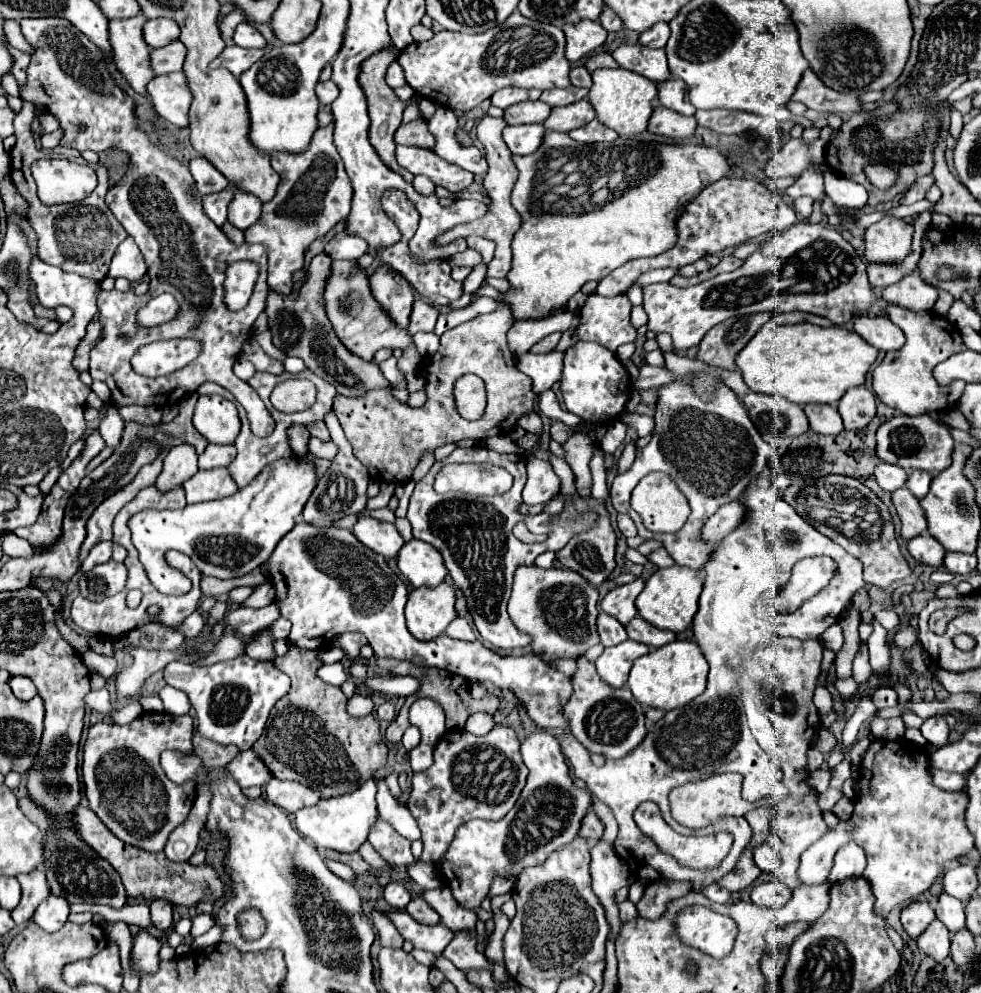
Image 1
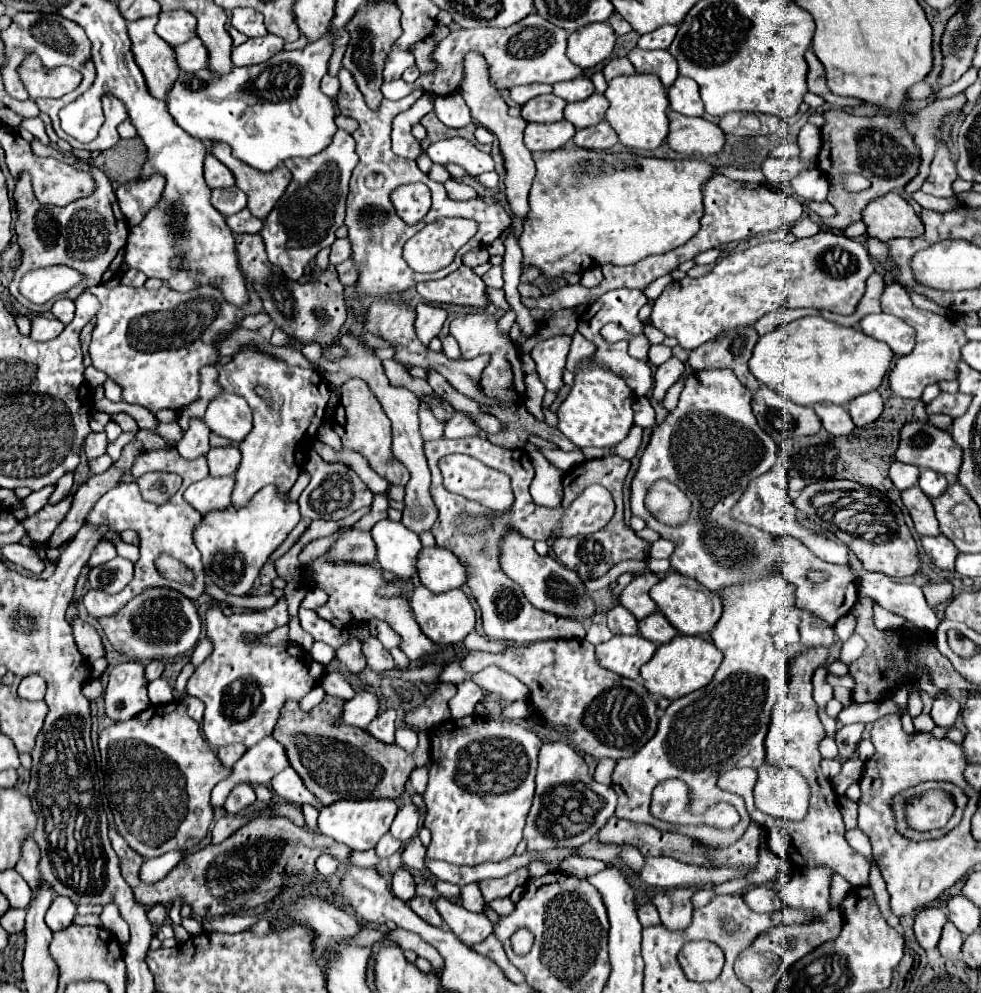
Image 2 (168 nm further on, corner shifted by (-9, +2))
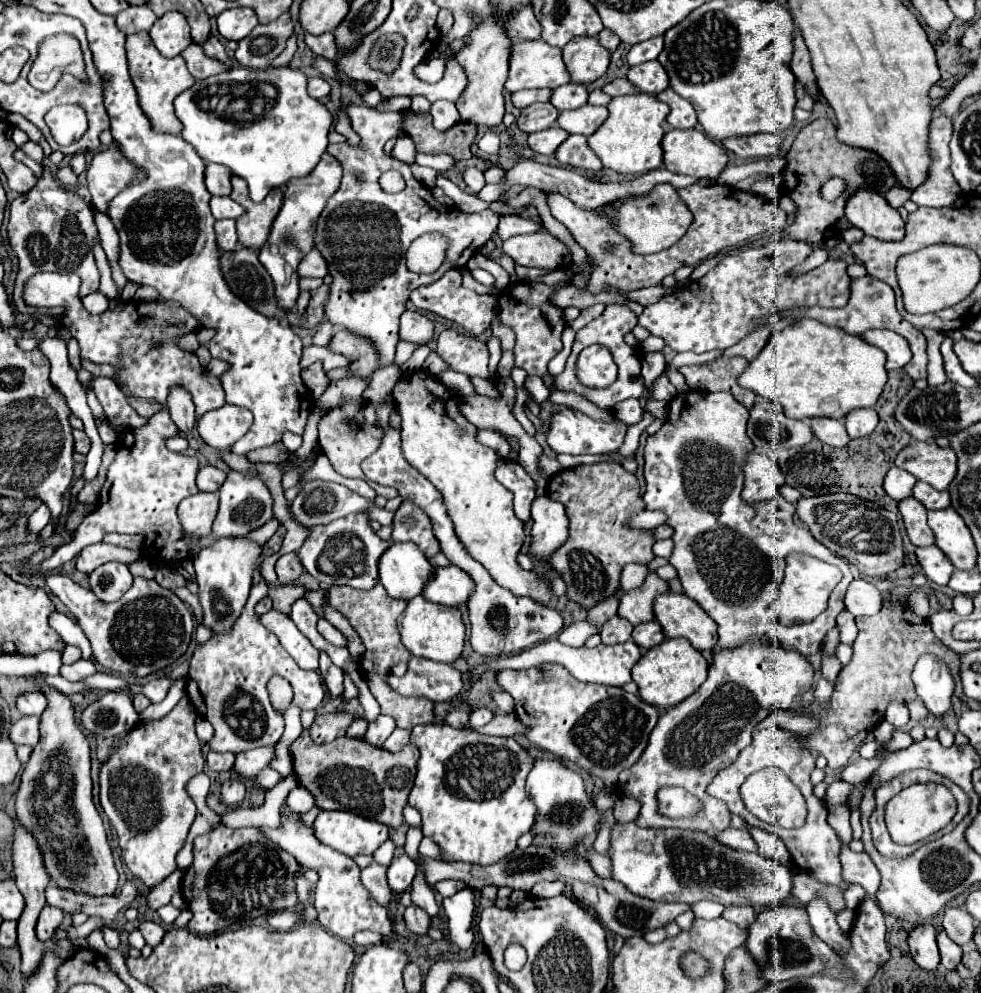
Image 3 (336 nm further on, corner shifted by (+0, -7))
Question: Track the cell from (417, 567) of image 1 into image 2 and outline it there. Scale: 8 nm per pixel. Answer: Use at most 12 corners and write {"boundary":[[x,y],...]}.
{"boundary":[[425,547],[419,579],[443,593],[467,583],[447,549]]}

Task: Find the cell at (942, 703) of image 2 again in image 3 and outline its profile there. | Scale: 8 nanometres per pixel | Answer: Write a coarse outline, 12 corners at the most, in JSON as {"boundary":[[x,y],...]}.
{"boundary":[[922,656],[916,694],[934,718],[950,712],[954,678],[942,660]]}

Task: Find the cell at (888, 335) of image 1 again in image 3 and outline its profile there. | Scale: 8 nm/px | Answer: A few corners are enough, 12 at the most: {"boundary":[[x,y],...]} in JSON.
{"boundary":[[868,330],[862,338],[886,354],[886,370],[912,358],[908,342],[890,330]]}

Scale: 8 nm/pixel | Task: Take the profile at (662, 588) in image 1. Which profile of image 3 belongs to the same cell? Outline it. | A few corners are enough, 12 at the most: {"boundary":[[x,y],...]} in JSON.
{"boundary":[[686,594],[654,600],[666,638],[712,650],[716,622]]}

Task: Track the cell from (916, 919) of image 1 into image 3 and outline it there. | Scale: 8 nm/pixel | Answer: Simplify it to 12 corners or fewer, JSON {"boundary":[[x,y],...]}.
{"boundary":[[934,926],[908,936],[914,962],[934,972],[940,964]]}

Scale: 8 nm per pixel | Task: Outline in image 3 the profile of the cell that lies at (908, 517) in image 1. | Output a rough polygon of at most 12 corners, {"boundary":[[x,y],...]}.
{"boundary":[[916,498],[898,502],[906,534],[914,546],[934,544],[926,508]]}

